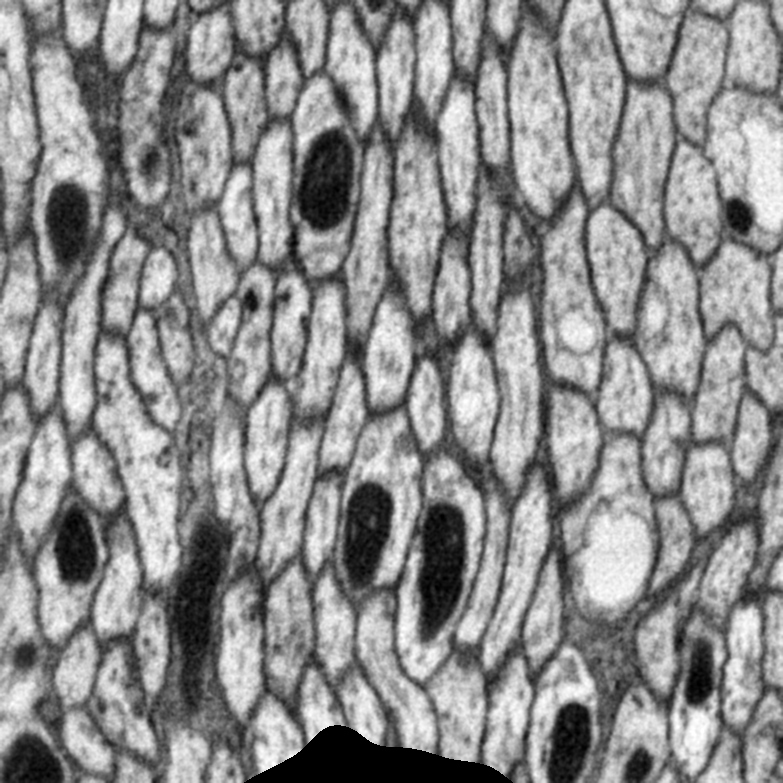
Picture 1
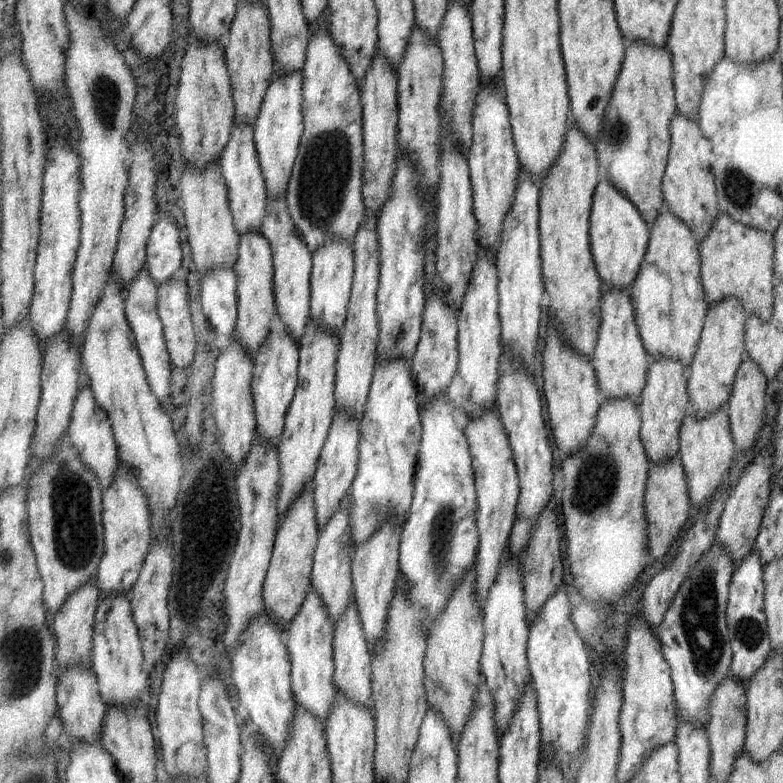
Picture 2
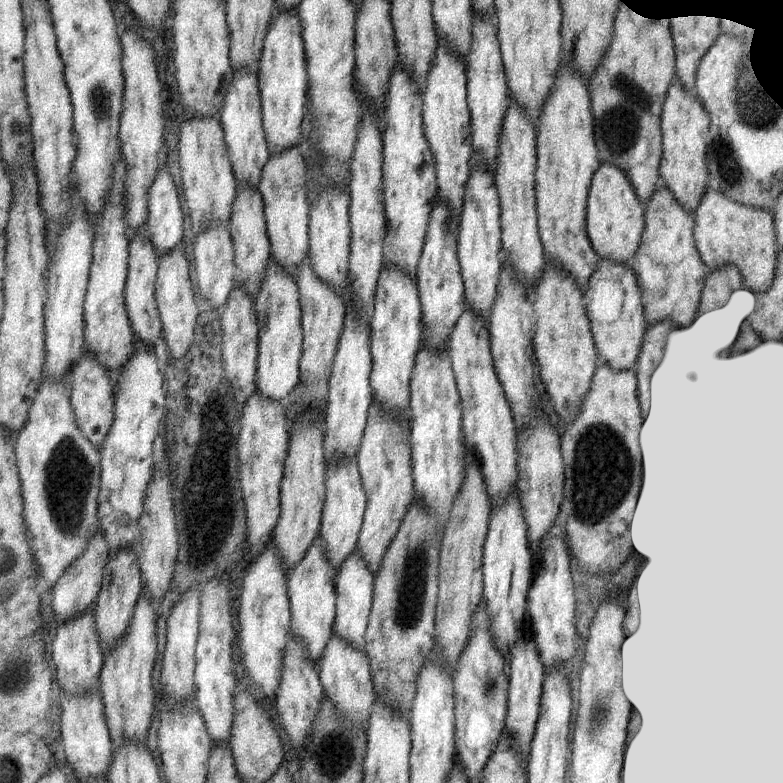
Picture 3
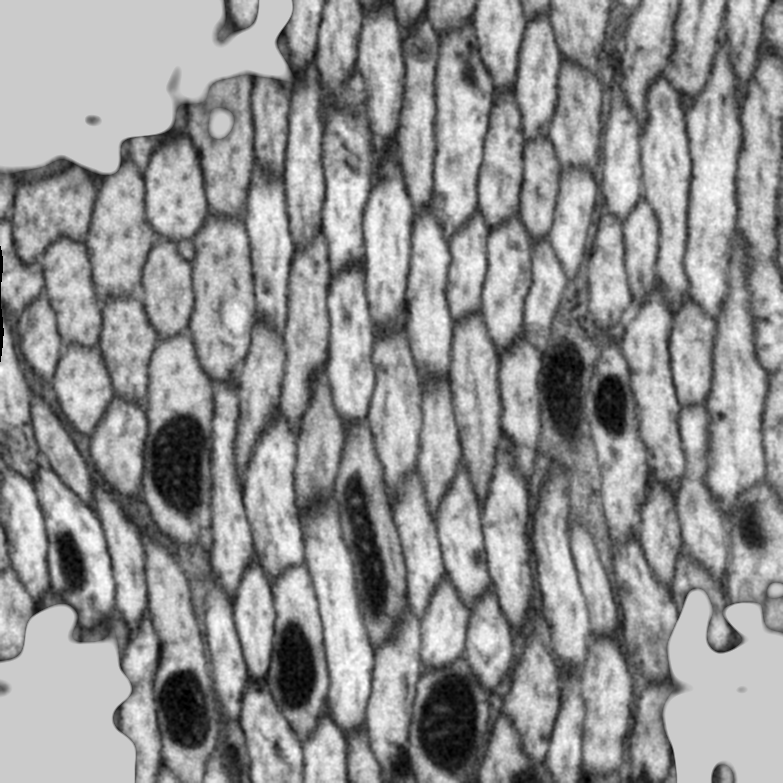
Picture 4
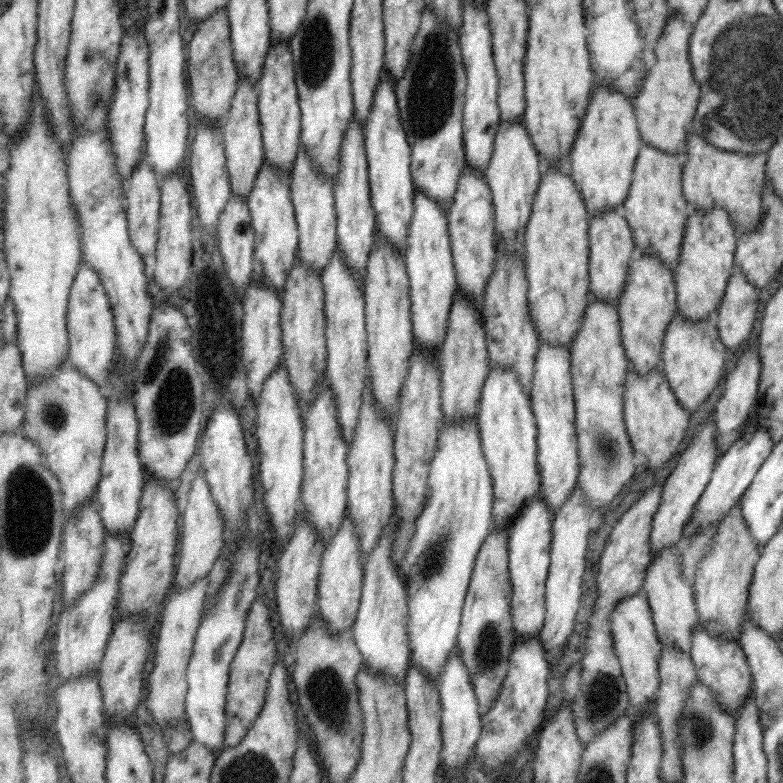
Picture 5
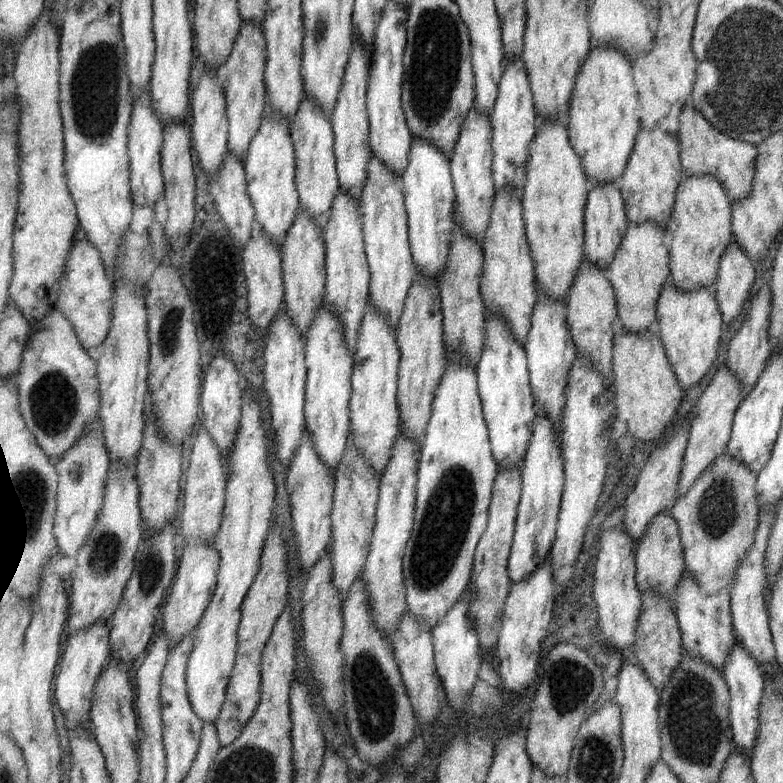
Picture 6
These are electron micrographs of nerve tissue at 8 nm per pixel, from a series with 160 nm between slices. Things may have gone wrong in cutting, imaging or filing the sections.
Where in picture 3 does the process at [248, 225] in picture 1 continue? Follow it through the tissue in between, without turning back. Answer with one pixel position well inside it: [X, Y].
[242, 119]

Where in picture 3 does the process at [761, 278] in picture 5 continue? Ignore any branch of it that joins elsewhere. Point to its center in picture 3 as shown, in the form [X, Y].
[768, 314]

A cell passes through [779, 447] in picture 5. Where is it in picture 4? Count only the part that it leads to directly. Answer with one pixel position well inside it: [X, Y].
[24, 540]

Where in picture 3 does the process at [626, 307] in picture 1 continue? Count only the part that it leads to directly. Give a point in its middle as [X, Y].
[616, 217]

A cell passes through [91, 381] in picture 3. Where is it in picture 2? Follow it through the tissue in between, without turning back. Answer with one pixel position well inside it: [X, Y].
[92, 432]

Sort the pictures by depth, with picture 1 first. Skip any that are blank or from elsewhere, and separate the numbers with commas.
1, 2, 3, 4, 5, 6

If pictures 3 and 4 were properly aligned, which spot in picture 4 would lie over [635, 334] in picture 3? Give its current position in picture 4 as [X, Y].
[147, 334]

